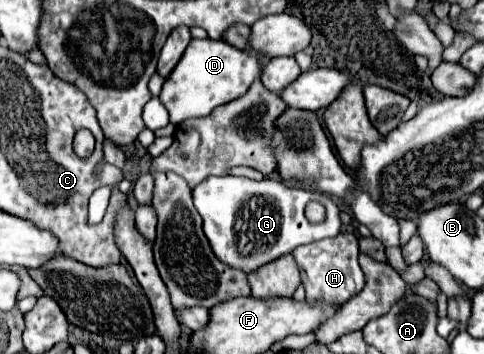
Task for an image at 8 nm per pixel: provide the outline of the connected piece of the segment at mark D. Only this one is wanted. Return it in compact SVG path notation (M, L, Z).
M192 39L186 55L178 61L178 67L174 67L160 91L160 101L170 113L170 123L180 125L190 117L206 117L214 107L244 95L254 83L254 77L260 75L258 63L260 59L256 55L230 47L222 39Z

